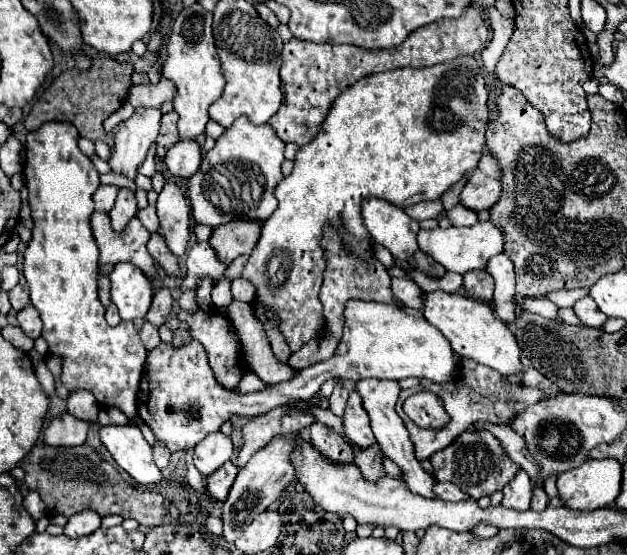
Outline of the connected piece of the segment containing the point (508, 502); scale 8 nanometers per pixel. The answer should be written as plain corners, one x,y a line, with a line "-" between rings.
518,470
514,476
514,486
508,484
502,494
502,506
512,508
512,510
528,510
530,508
530,498
532,498
532,482
528,478
528,474
524,474
524,470

